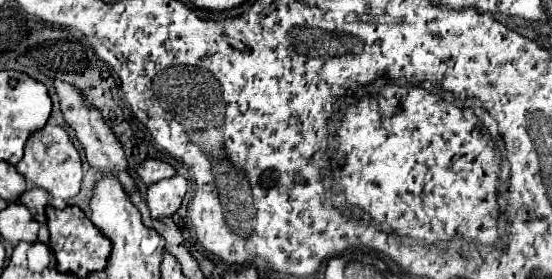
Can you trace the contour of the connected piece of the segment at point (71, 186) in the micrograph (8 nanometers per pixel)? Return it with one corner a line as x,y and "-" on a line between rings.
45,125
41,131
33,133
25,143
25,155
17,163
17,171
27,179
29,185
45,189
53,199
71,199
79,193
83,171
81,157
75,149
69,133
57,125

